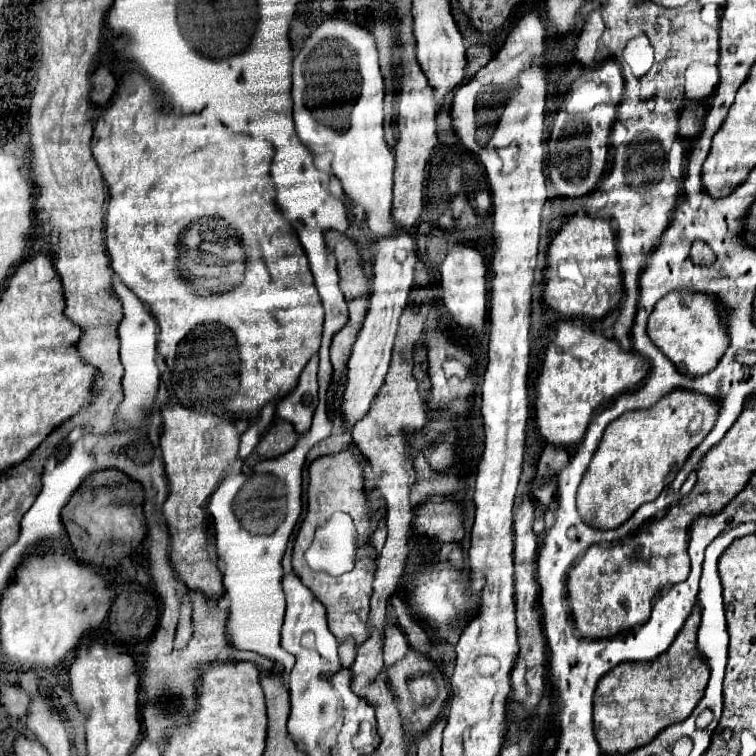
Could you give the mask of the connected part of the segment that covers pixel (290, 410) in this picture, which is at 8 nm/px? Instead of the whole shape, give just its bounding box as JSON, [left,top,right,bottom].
[276,356,318,434]

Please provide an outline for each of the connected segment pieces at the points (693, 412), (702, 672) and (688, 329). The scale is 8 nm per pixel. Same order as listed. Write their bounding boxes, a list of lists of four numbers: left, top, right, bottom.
[[578,390,718,530],[594,616,710,754],[648,292,728,376]]

